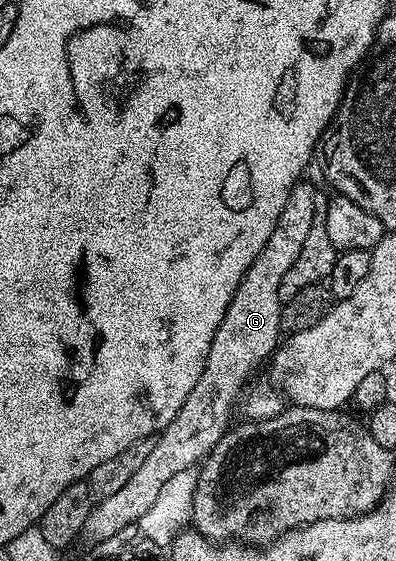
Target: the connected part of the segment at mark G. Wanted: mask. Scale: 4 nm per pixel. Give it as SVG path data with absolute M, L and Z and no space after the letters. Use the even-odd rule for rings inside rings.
M299 182L289 191L287 206L283 206L283 214L279 214L279 222L275 222L275 230L271 230L267 246L259 250L259 258L251 262L239 290L235 290L235 298L231 298L231 306L227 306L227 314L211 342L205 369L203 374L199 374L199 382L195 382L195 390L187 394L187 402L183 402L179 414L175 414L173 421L156 437L151 458L139 466L138 472L127 482L127 486L123 486L123 490L94 503L83 533L90 545L101 544L123 529L133 528L143 514L151 510L155 498L159 498L159 490L167 486L167 481L182 470L196 469L229 431L229 419L233 416L241 387L248 382L253 368L274 355L283 336L283 301L279 298L279 282L283 274L291 270L295 258L299 258L299 250L303 250L303 241L311 231L315 202L319 198L319 192L305 183Z

